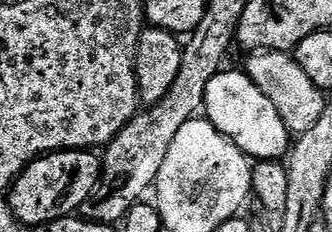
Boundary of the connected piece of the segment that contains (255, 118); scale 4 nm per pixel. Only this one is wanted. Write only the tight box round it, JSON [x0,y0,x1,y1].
[204,71,291,161]

